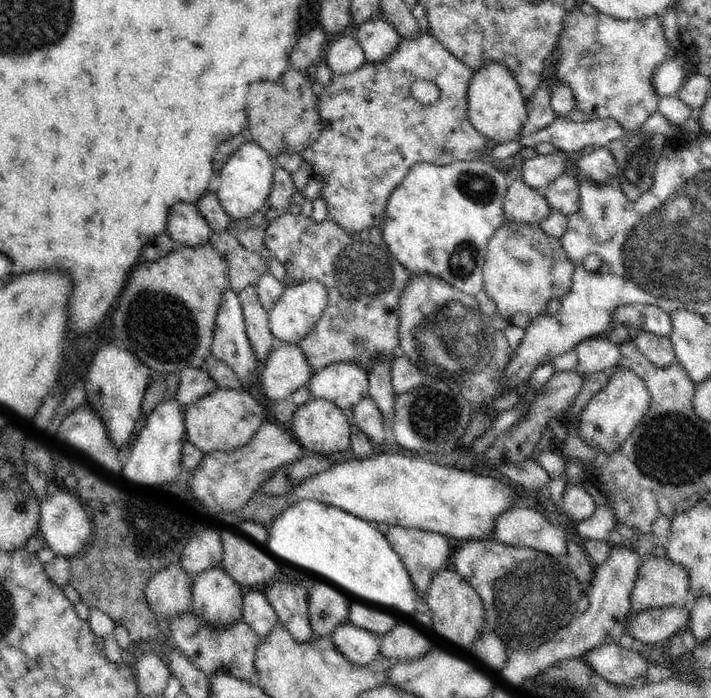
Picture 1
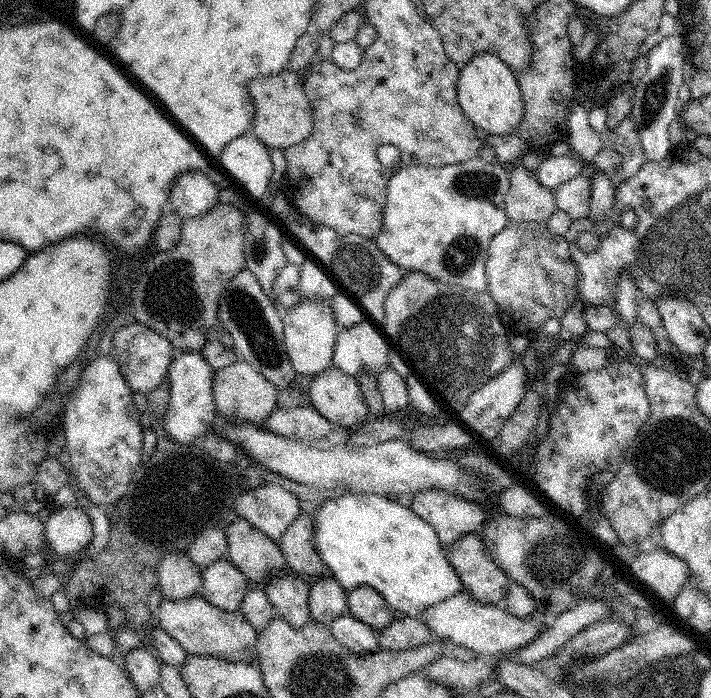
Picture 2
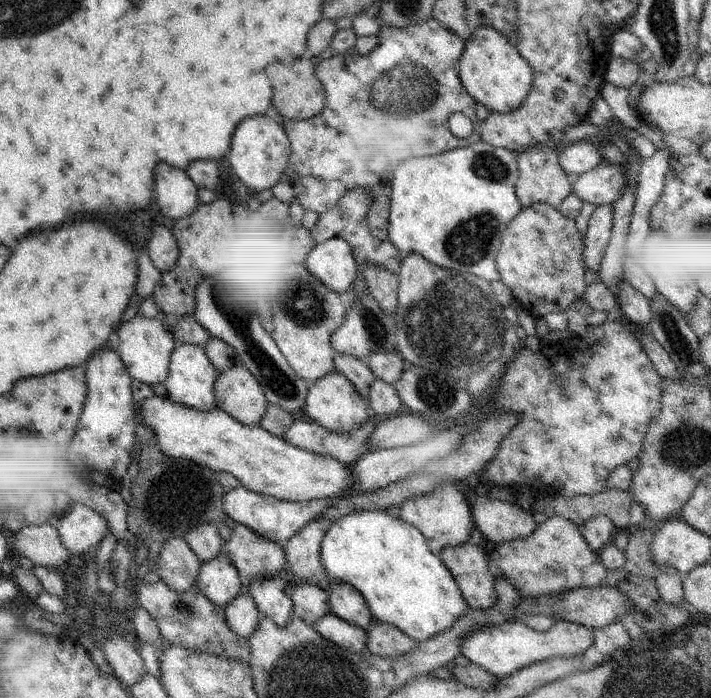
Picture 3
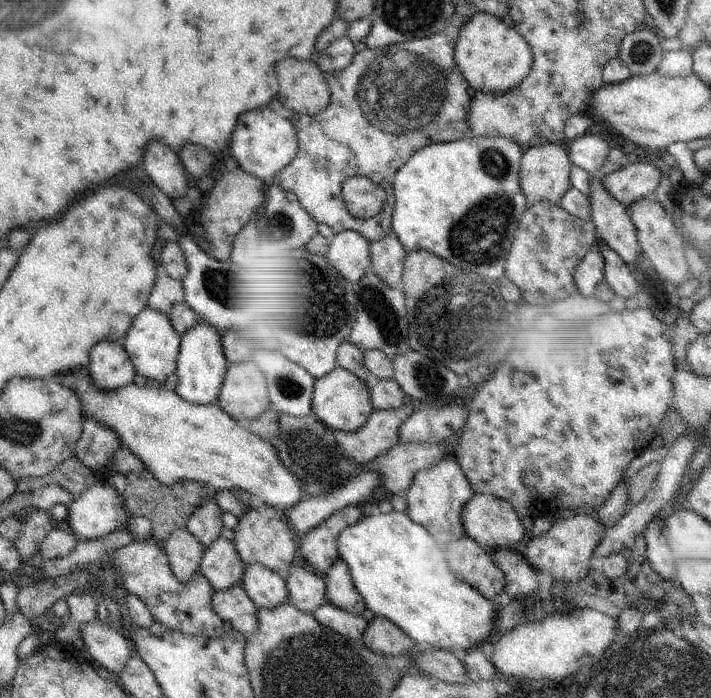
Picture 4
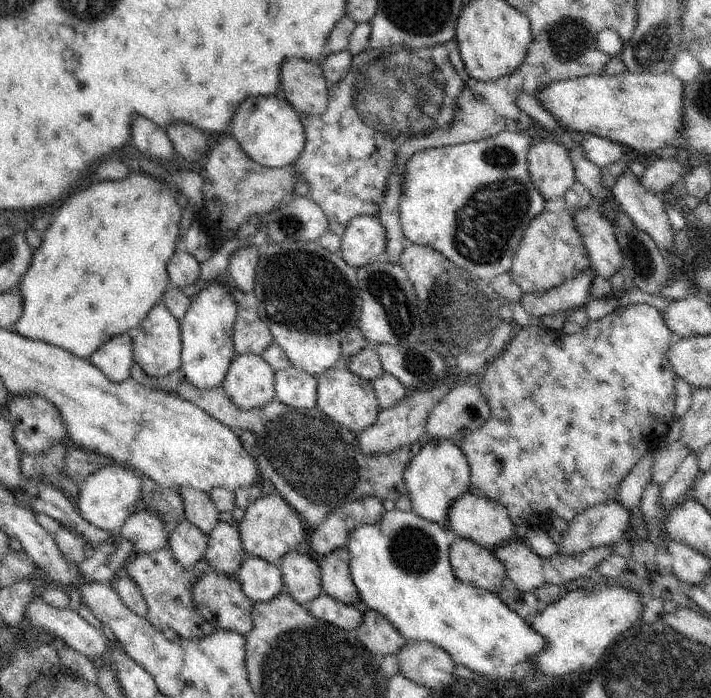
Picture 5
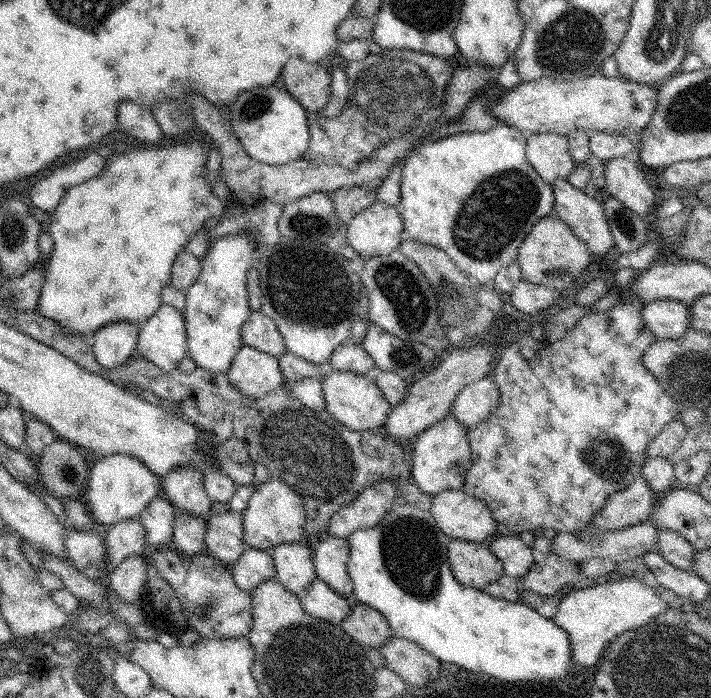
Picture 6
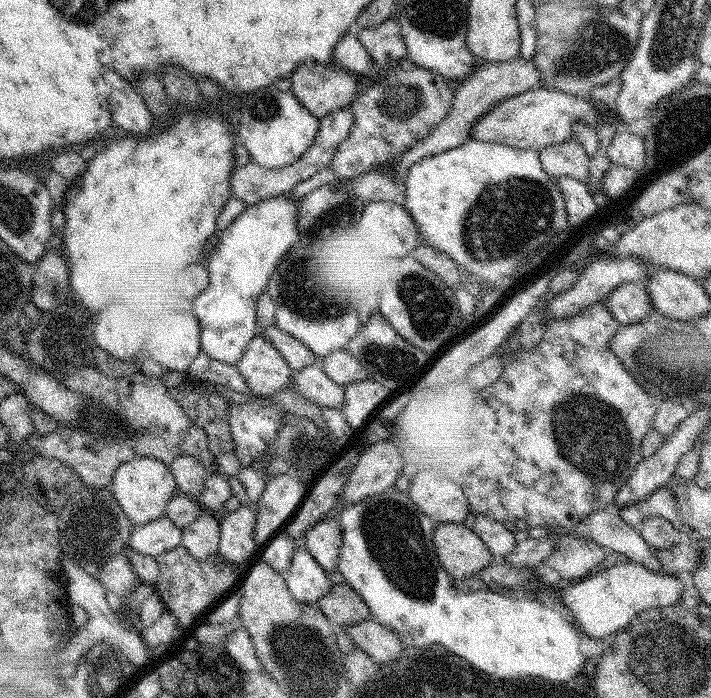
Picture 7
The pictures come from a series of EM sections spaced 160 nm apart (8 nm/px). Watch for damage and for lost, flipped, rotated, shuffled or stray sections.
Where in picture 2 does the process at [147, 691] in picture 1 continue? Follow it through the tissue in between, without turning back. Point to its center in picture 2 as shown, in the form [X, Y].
[144, 671]

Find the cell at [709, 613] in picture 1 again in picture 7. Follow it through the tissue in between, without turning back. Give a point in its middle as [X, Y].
[657, 533]

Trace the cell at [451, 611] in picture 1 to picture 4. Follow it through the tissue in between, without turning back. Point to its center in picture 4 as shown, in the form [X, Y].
[468, 560]

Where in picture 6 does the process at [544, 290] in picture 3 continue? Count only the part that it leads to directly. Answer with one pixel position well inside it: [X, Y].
[551, 255]

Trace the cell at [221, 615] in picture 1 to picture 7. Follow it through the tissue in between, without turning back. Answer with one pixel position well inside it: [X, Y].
[237, 532]

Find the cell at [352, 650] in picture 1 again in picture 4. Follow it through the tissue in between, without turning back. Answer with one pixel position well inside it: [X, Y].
[348, 624]

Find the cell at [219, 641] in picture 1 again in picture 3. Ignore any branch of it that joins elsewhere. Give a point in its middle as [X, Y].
[189, 619]

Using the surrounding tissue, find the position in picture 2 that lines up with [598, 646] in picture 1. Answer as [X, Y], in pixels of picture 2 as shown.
[622, 612]

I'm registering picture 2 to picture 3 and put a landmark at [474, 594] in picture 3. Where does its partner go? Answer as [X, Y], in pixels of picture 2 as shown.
[488, 579]

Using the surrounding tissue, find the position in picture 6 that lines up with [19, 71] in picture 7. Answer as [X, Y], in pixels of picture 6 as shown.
[15, 67]

